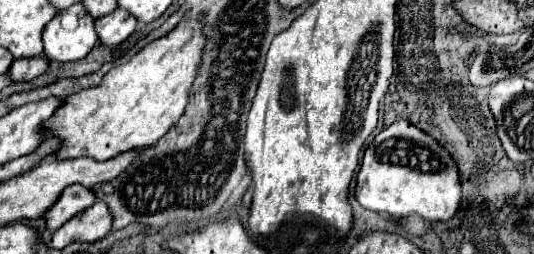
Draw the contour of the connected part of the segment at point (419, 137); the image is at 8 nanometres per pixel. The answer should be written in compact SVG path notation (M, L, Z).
M397 121L383 129L367 147L357 175L355 197L365 209L391 217L417 213L427 221L449 221L461 207L459 169L437 139L413 127L413 123Z

